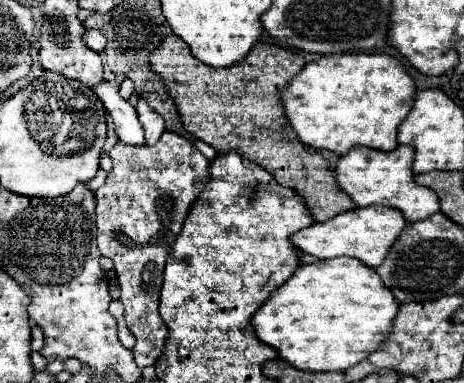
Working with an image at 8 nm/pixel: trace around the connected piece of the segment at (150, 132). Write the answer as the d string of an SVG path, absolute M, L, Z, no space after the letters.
M138 97L136 111L138 111L140 123L146 133L146 143L154 145L160 139L160 135L164 133L164 119L150 105L146 105L146 99L142 99L142 97Z

